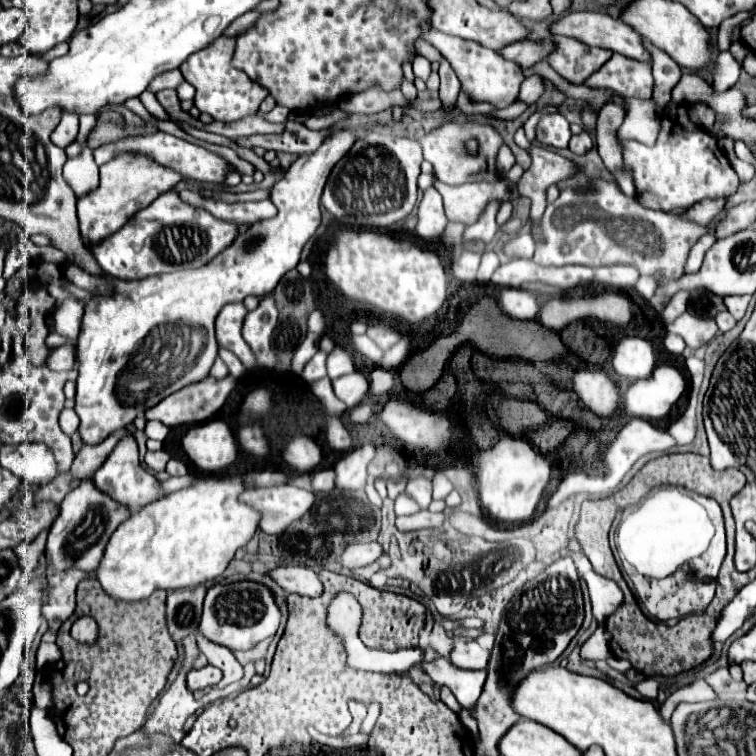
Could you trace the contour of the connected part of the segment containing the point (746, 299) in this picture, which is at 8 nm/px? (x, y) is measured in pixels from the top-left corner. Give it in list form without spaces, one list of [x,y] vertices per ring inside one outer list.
[[[725,296],[725,306],[737,320],[745,316],[749,302],[751,302],[751,296]]]

